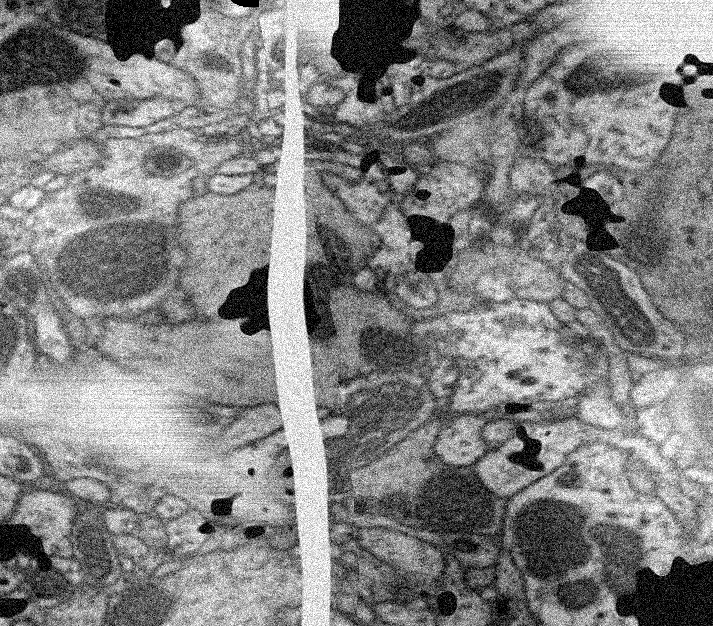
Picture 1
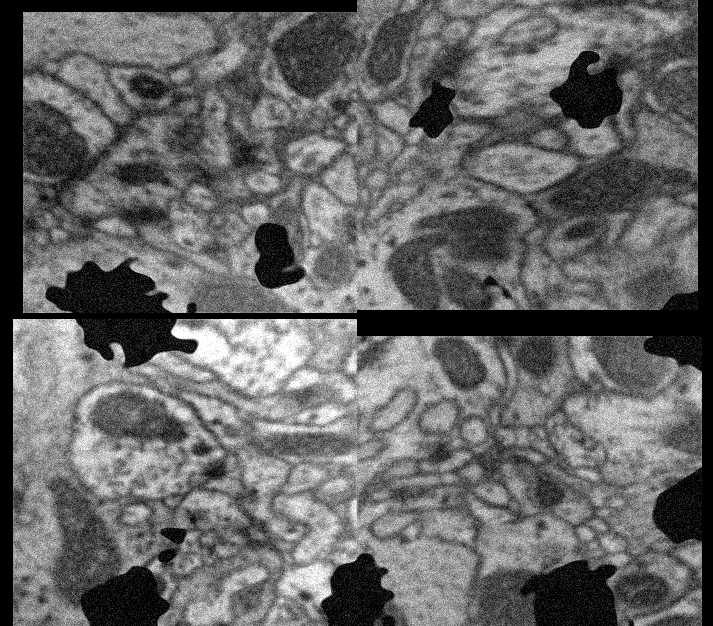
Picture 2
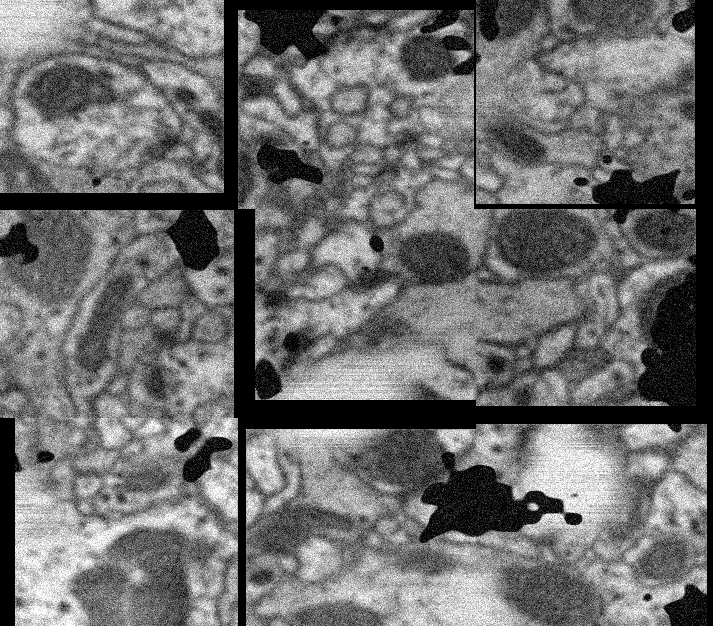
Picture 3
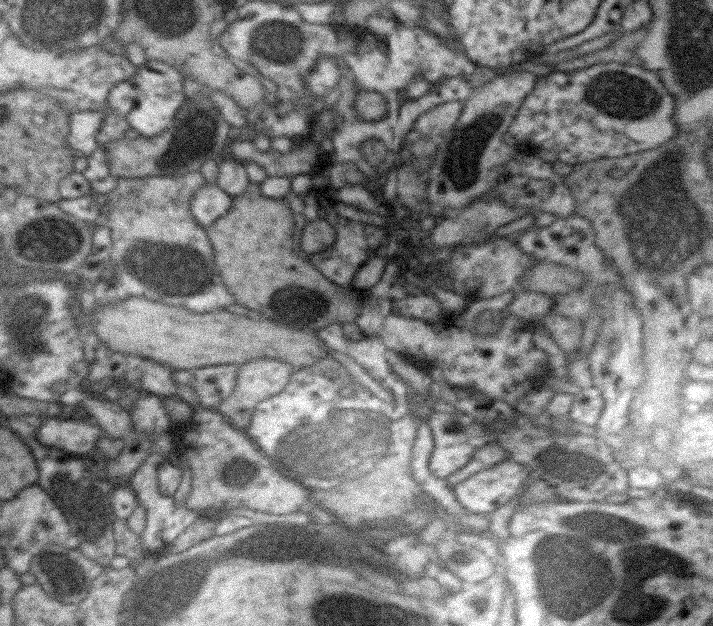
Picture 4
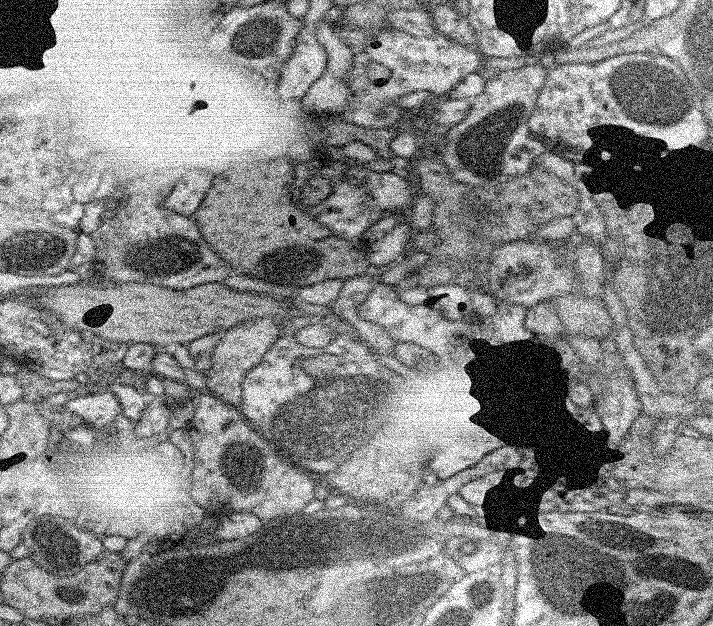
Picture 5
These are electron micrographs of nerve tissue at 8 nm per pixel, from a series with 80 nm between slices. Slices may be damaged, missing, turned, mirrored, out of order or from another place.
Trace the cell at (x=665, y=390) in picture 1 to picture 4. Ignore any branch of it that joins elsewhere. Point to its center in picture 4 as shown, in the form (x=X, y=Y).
(x=587, y=404)

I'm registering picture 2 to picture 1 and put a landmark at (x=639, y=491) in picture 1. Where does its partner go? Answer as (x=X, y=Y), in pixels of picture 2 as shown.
(x=399, y=209)

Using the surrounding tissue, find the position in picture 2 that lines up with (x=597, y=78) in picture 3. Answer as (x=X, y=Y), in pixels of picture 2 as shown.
(x=615, y=438)

